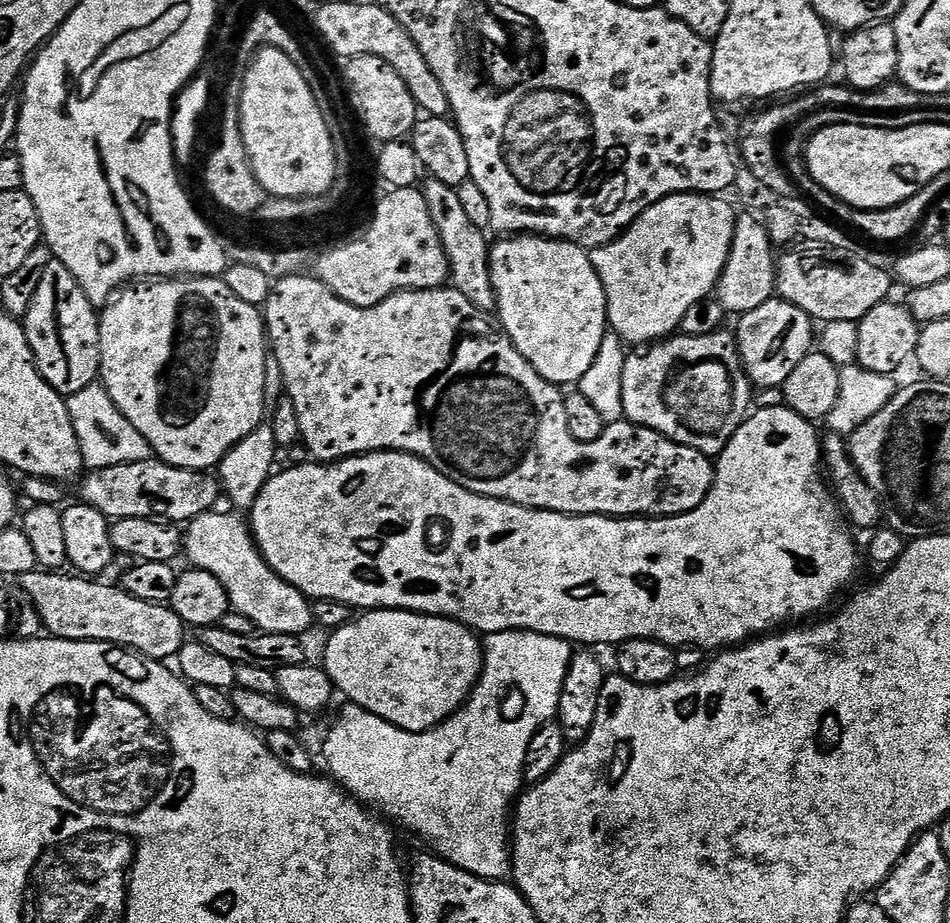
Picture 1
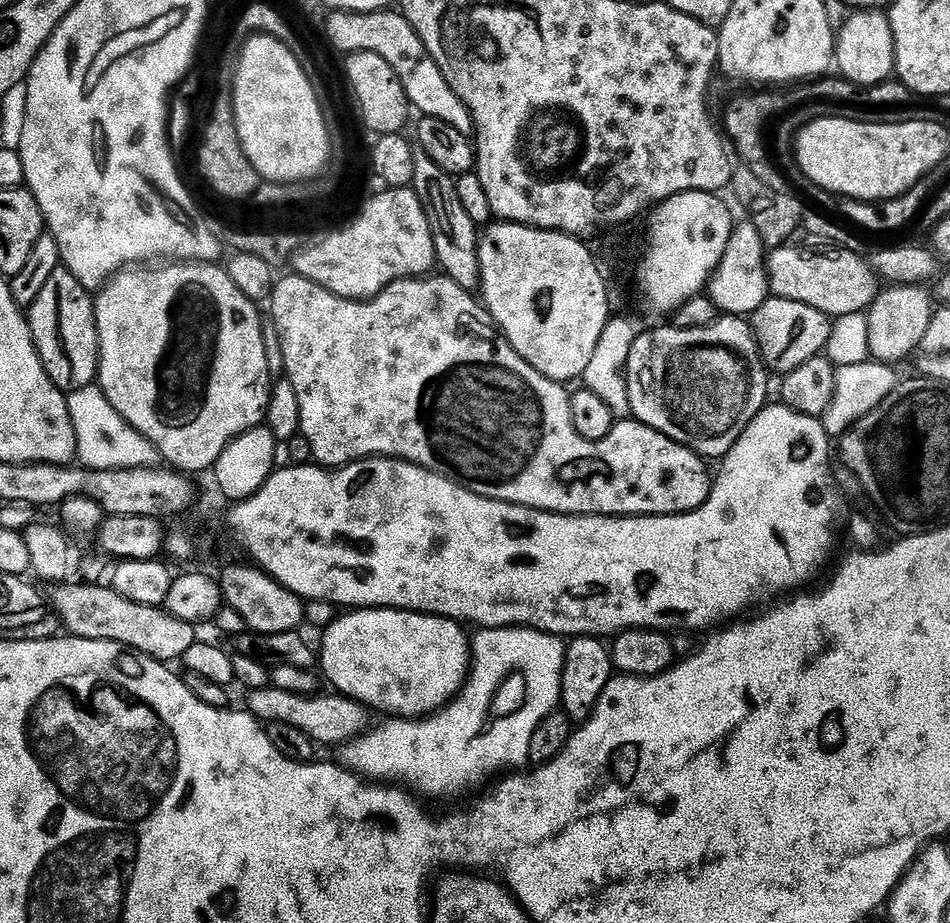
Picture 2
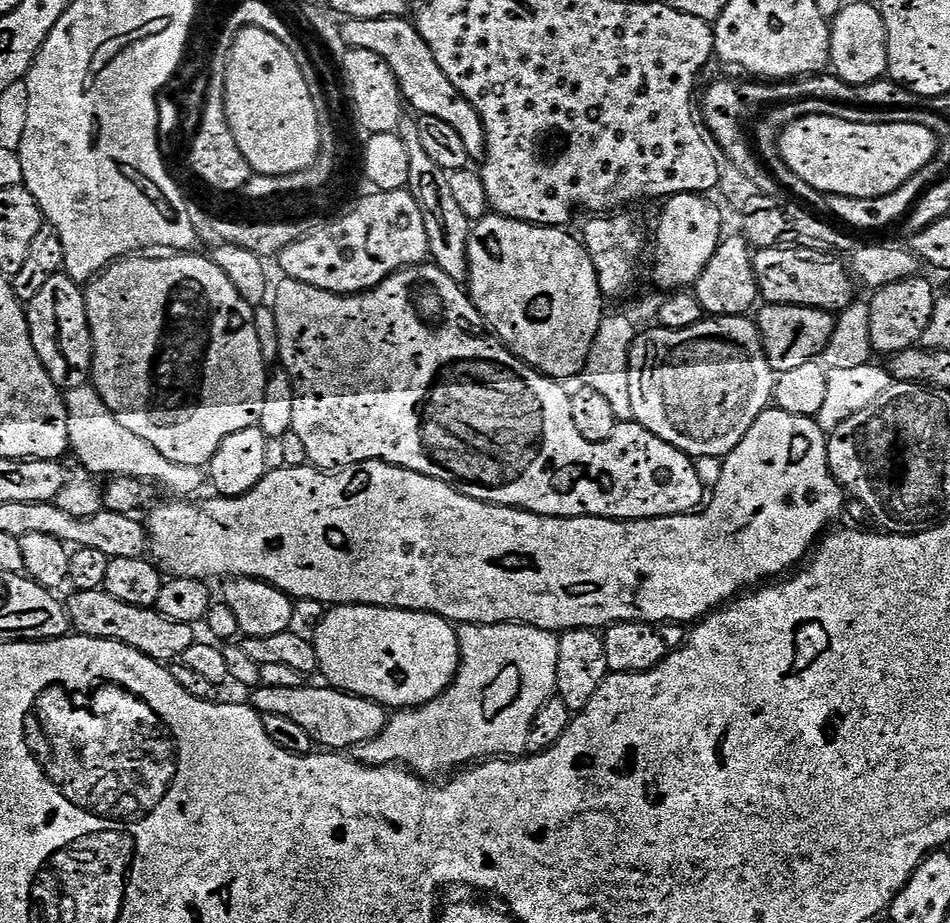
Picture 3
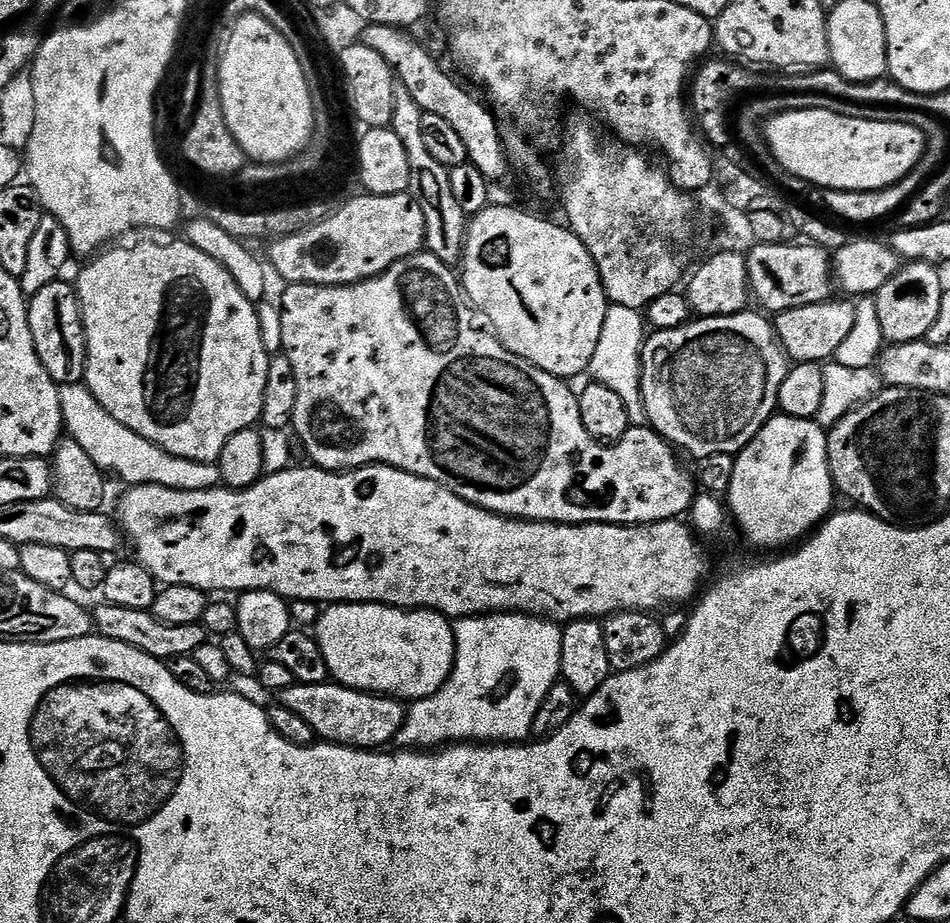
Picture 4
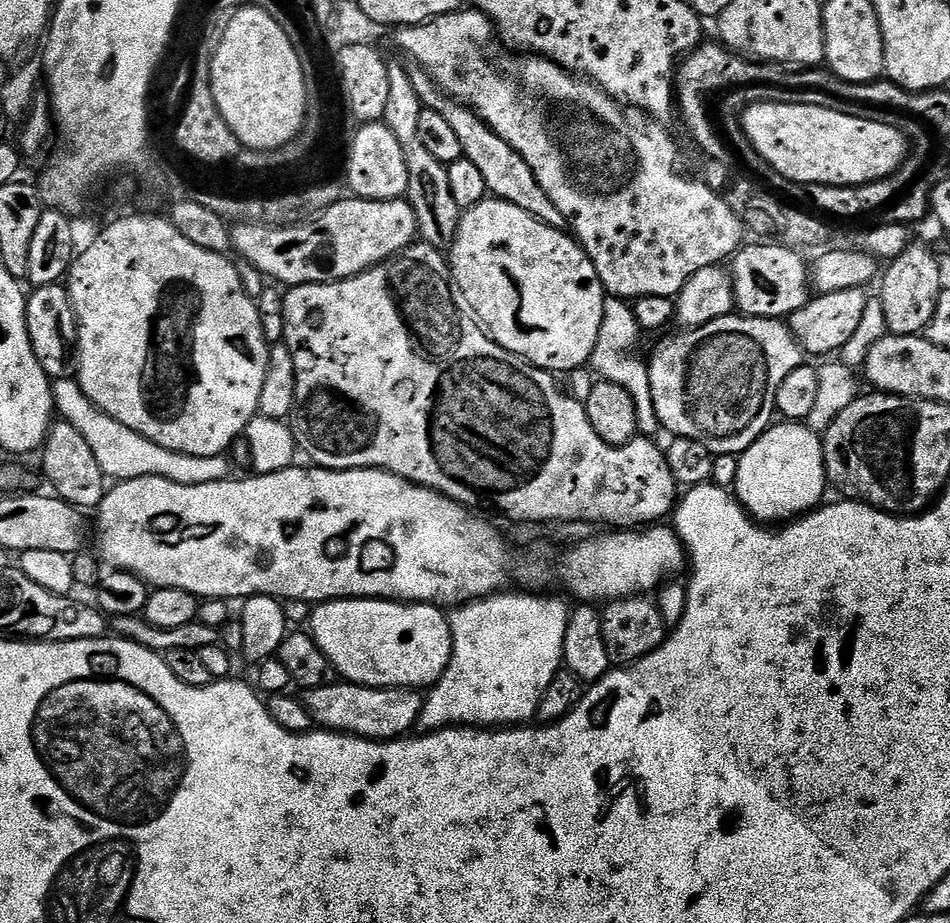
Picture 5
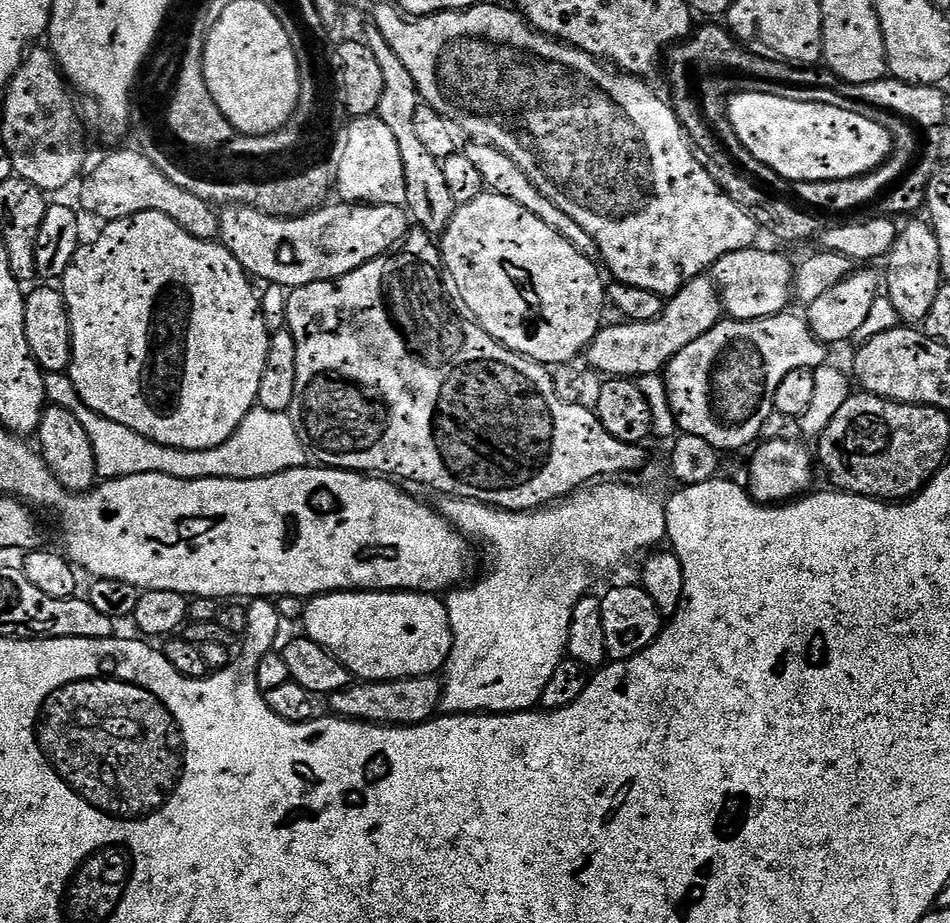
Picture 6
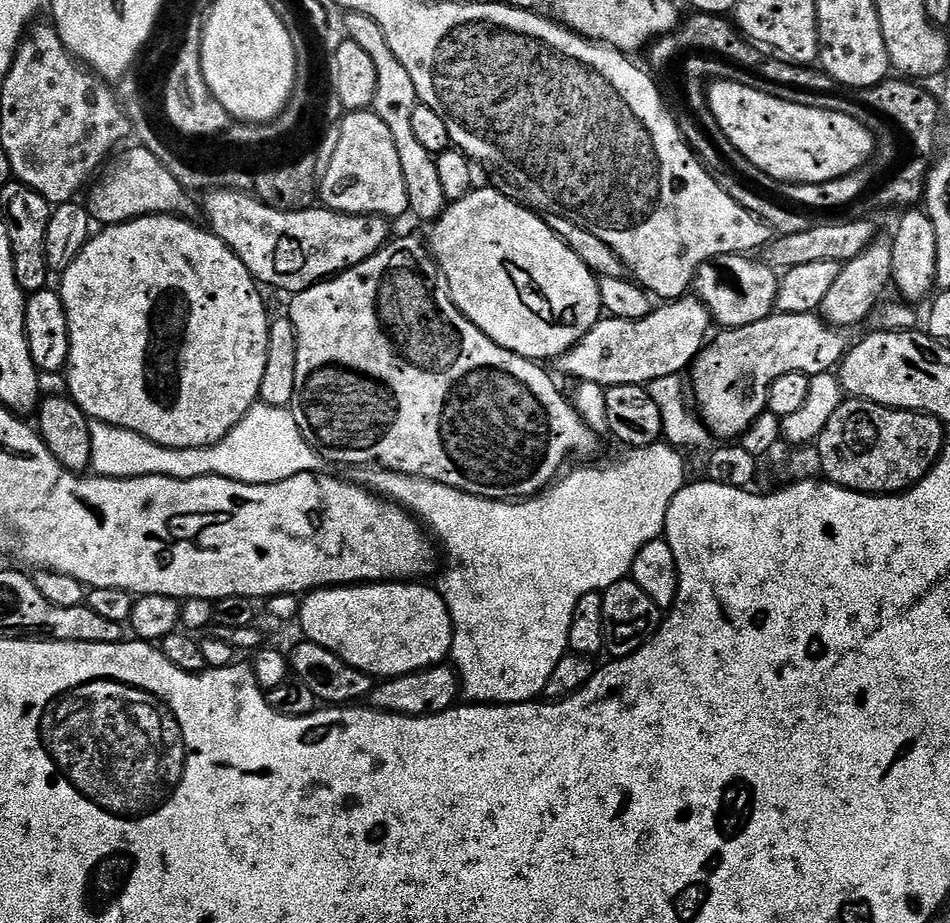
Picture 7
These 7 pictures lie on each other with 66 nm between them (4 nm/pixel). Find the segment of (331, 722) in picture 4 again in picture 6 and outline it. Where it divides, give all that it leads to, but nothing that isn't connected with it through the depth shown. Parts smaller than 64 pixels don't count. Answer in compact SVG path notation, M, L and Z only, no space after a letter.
M435 675L411 676L401 680L369 680L353 682L330 697L331 715L343 716L345 720L363 720L365 724L389 726L414 726L425 724L441 709L440 699L444 693L441 681Z

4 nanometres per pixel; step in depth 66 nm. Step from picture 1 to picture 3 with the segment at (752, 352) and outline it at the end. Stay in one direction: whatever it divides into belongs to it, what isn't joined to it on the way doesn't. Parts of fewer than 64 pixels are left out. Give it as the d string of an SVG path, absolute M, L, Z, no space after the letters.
M768 302L763 306L765 308L761 307L755 313L754 319L768 361L778 374L786 370L795 370L798 366L817 359L830 342L831 335L834 334L836 321L833 313L797 304Z

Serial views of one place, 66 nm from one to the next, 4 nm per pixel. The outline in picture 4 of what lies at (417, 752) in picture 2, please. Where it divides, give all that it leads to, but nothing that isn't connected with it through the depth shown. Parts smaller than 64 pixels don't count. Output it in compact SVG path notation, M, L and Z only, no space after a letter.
M493 612L457 619L454 631L456 661L447 682L434 694L411 701L395 743L404 750L439 750L461 742L515 744L527 741L532 736L534 714L538 714L542 698L546 698L550 686L561 679L561 625L543 616L530 616L522 612Z

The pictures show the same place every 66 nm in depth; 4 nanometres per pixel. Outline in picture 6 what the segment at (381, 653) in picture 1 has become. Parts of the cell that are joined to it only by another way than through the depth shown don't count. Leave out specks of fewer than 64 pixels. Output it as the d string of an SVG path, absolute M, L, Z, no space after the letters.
M326 592L305 603L302 627L308 639L334 654L360 682L431 676L447 665L452 649L447 603L427 592Z

